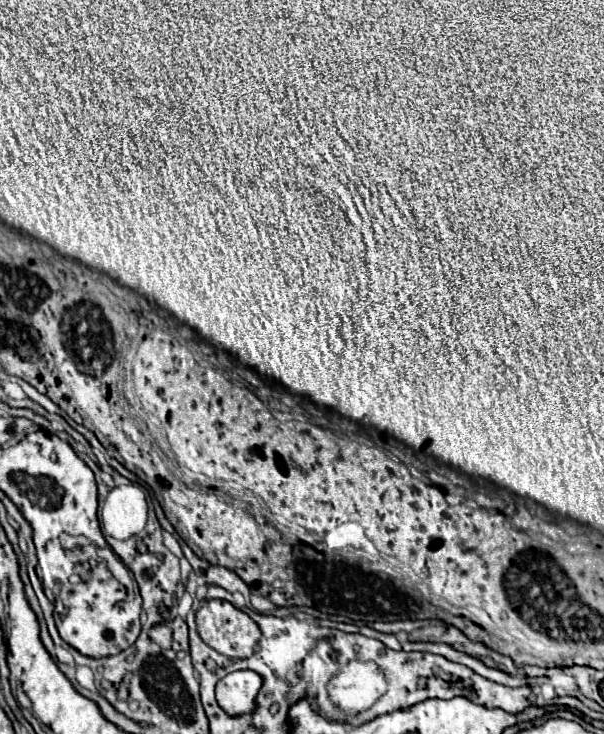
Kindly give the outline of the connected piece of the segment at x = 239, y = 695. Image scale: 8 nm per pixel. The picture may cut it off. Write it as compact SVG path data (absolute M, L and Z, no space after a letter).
M233 671L225 675L217 687L217 703L229 713L247 713L255 705L255 695L261 687L261 677L255 671Z

